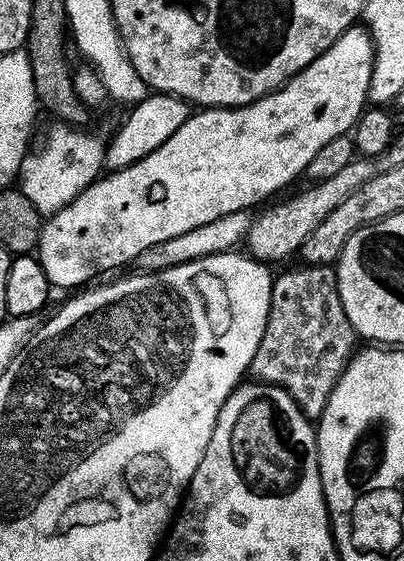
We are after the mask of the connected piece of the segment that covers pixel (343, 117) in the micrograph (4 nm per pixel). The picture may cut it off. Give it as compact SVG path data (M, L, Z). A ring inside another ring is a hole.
M357 24L349 28L346 32L342 32L342 36L338 36L338 40L334 40L334 44L330 44L330 48L326 48L326 52L322 52L322 56L318 56L318 60L314 60L310 65L308 65L306 68L302 68L302 72L298 72L295 74L293 78L291 78L288 82L284 83L283 86L280 87L278 90L271 91L267 94L263 94L262 97L260 97L258 100L254 100L251 102L248 106L221 106L219 108L200 108L197 109L195 112L189 113L188 119L186 120L186 124L182 124L182 128L178 128L178 132L174 132L174 136L170 136L170 140L166 140L166 144L162 144L158 148L154 148L154 152L150 152L146 156L142 156L142 160L138 160L134 164L130 164L126 168L122 168L121 170L113 170L111 173L109 173L107 176L101 176L96 179L95 182L91 182L89 186L87 186L82 193L80 193L79 196L75 198L70 204L66 204L66 208L62 208L57 212L57 214L51 215L43 223L43 226L41 228L41 234L40 234L40 242L38 245L38 257L40 259L40 263L42 264L42 268L46 272L46 276L48 277L49 283L53 287L56 286L76 286L72 288L80 288L83 287L85 284L91 283L93 280L91 278L96 278L99 276L99 274L104 274L107 272L107 270L112 270L115 268L115 266L124 266L127 264L135 263L136 258L141 254L142 252L146 252L146 248L150 248L154 244L162 244L166 240L170 240L170 236L182 236L182 232L190 232L194 228L198 228L202 224L210 224L210 220L218 220L218 216L226 216L230 212L238 212L239 210L246 210L251 211L253 209L252 206L259 207L261 203L260 201L263 200L263 198L268 198L271 196L271 194L276 194L279 192L280 189L283 188L283 186L288 186L291 184L292 181L295 180L296 177L303 175L305 173L305 170L307 168L307 164L310 163L310 160L314 158L315 155L327 143L330 142L330 140L334 140L335 137L342 137L344 135L347 135L349 131L353 129L356 125L356 121L360 118L360 115L364 113L366 109L366 103L369 101L368 96L368 89L370 88L370 84L372 83L372 69L374 68L374 56L376 55L376 50L372 47L372 36L368 33L367 29L363 25Z

